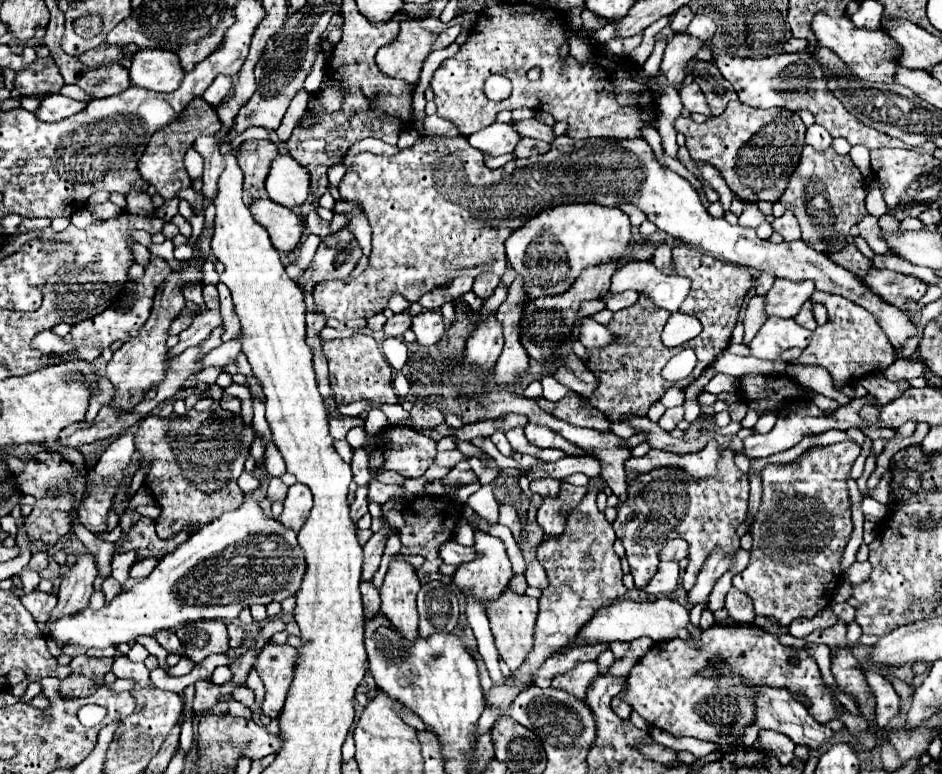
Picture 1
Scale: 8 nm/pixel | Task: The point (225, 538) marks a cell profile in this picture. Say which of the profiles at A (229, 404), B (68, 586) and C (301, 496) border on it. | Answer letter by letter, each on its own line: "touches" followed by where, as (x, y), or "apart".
A: apart
B: touches (67, 613)
C: touches (286, 526)

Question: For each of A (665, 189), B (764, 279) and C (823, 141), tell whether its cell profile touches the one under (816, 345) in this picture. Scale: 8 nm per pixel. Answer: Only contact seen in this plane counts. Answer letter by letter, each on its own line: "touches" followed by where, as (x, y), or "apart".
A: touches (862, 307)
B: apart
C: apart

